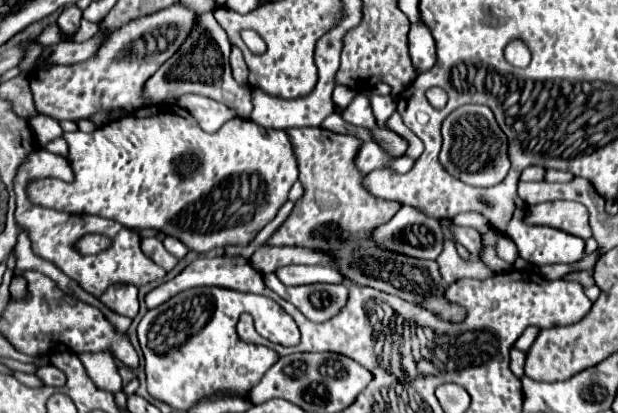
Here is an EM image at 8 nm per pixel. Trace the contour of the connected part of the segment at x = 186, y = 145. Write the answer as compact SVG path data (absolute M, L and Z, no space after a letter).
M149 104L143 106L127 116L121 116L101 128L97 128L93 134L85 134L85 132L73 132L73 134L63 134L67 144L69 144L69 164L75 172L75 182L73 184L63 184L63 182L33 182L33 186L29 186L29 198L33 198L33 202L41 204L41 206L49 206L55 210L69 210L69 212L87 212L87 214L101 214L103 218L113 218L117 222L121 222L123 226L129 226L131 230L143 230L143 228L157 228L163 234L175 236L179 238L183 244L187 244L189 250L203 250L209 252L215 246L221 248L225 246L225 242L249 242L249 238L253 238L253 234L257 234L257 230L261 230L261 226L265 226L267 222L271 222L277 214L277 210L287 202L287 192L291 190L293 182L299 176L297 170L297 160L293 154L293 146L289 142L289 136L285 134L285 130L269 130L263 128L259 124L255 124L253 120L241 120L241 118L233 118L229 122L225 122L217 132L209 134L205 130L199 128L197 120L181 106L177 104Z

